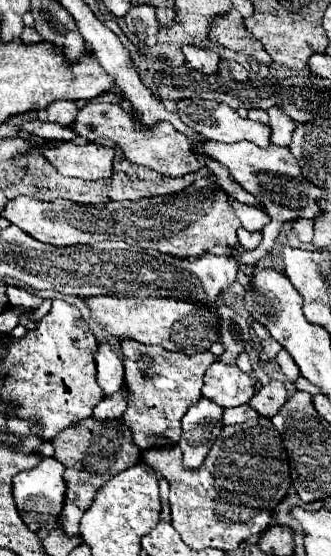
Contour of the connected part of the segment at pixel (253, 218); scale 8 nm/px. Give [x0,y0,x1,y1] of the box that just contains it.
[233,200,269,232]

